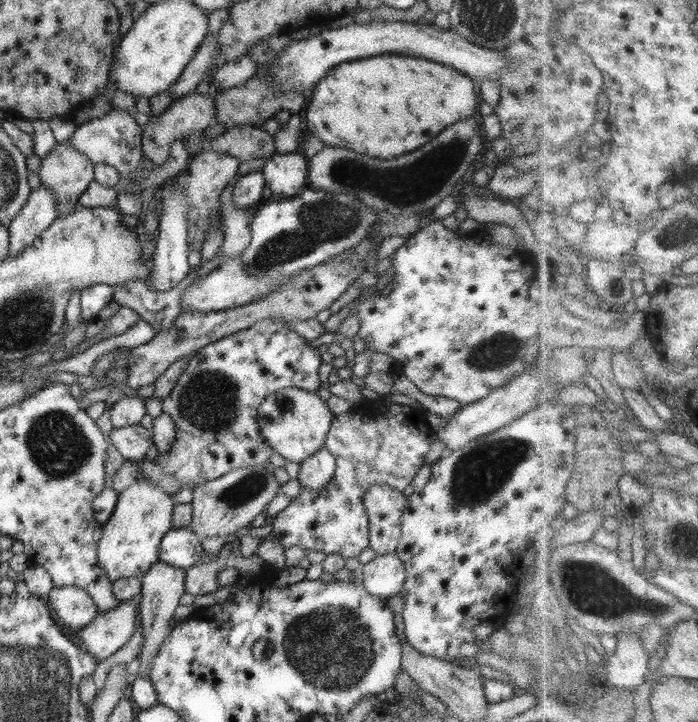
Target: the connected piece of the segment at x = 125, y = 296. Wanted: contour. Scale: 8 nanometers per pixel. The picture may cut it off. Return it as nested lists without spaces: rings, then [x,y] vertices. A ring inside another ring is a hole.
[[[199,266],[190,268],[187,277],[168,292],[152,290],[148,282],[128,281],[113,287],[113,301],[127,306],[149,322],[157,333],[167,329],[181,313],[181,292],[194,280]]]

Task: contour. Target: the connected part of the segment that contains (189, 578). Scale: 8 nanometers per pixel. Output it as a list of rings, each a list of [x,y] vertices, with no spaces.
[[[218,543],[223,545],[220,553],[206,564],[192,565],[185,568],[184,590],[188,594],[210,594],[218,588],[216,584],[217,574],[226,568],[225,562],[232,552],[231,543]]]

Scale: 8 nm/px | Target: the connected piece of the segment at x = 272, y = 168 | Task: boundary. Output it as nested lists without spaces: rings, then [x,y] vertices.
[[[300,152],[276,153],[265,160],[263,175],[265,183],[276,196],[294,196],[308,186],[308,161]]]

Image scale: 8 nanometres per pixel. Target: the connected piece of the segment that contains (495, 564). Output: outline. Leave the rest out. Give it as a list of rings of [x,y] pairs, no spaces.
[[[564,399],[550,406],[542,404],[526,412],[510,425],[469,442],[468,446],[445,454],[436,463],[431,464],[431,476],[424,488],[406,498],[407,508],[402,513],[401,520],[401,539],[394,552],[404,563],[407,574],[399,595],[404,599],[404,608],[401,612],[404,636],[412,648],[422,654],[451,663],[455,662],[455,658],[473,660],[477,653],[480,653],[479,647],[496,629],[503,625],[515,625],[517,599],[528,584],[528,554],[533,549],[537,538],[542,534],[551,534],[572,511],[568,500],[568,488],[577,469],[578,424],[576,411],[572,406],[567,405]]]

